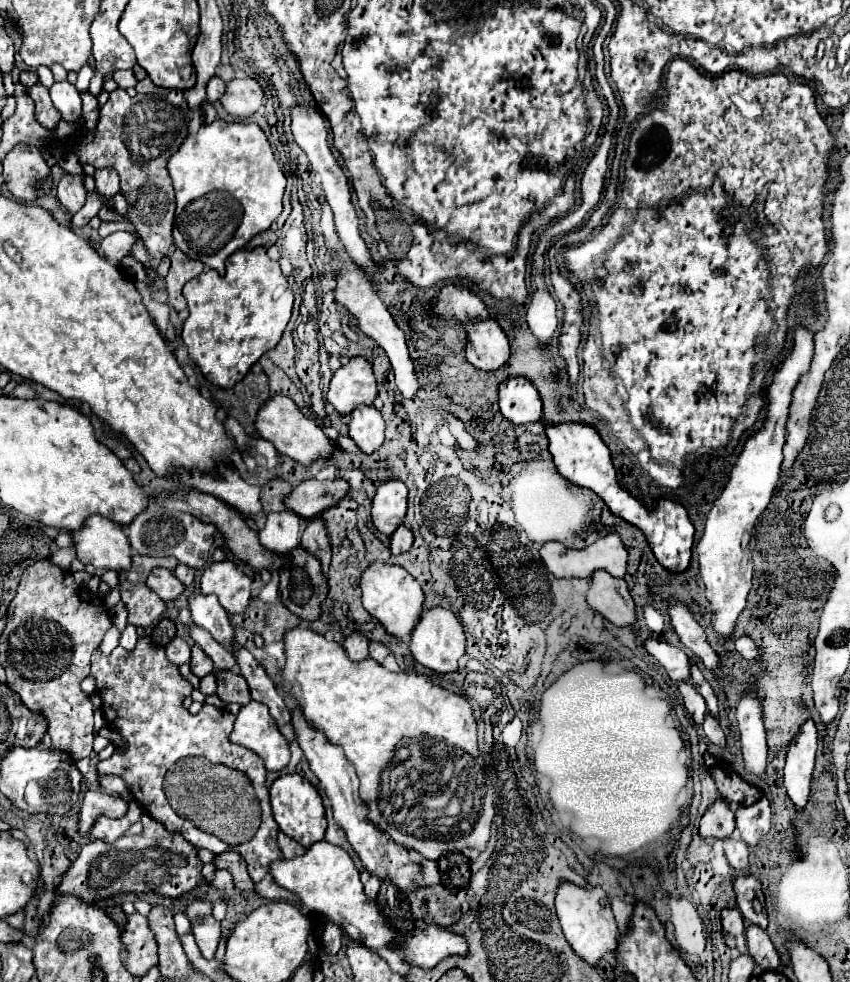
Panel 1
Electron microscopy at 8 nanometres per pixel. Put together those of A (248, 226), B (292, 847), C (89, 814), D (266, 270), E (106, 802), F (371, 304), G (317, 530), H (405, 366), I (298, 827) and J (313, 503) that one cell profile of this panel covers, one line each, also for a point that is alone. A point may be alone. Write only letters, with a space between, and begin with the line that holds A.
A
B
C E
D
F H
G
I
J

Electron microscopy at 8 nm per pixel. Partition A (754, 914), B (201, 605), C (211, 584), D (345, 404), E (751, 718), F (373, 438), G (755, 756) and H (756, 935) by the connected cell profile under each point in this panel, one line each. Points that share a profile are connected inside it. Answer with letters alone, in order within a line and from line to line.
A
B
C
D
E G
F
H

